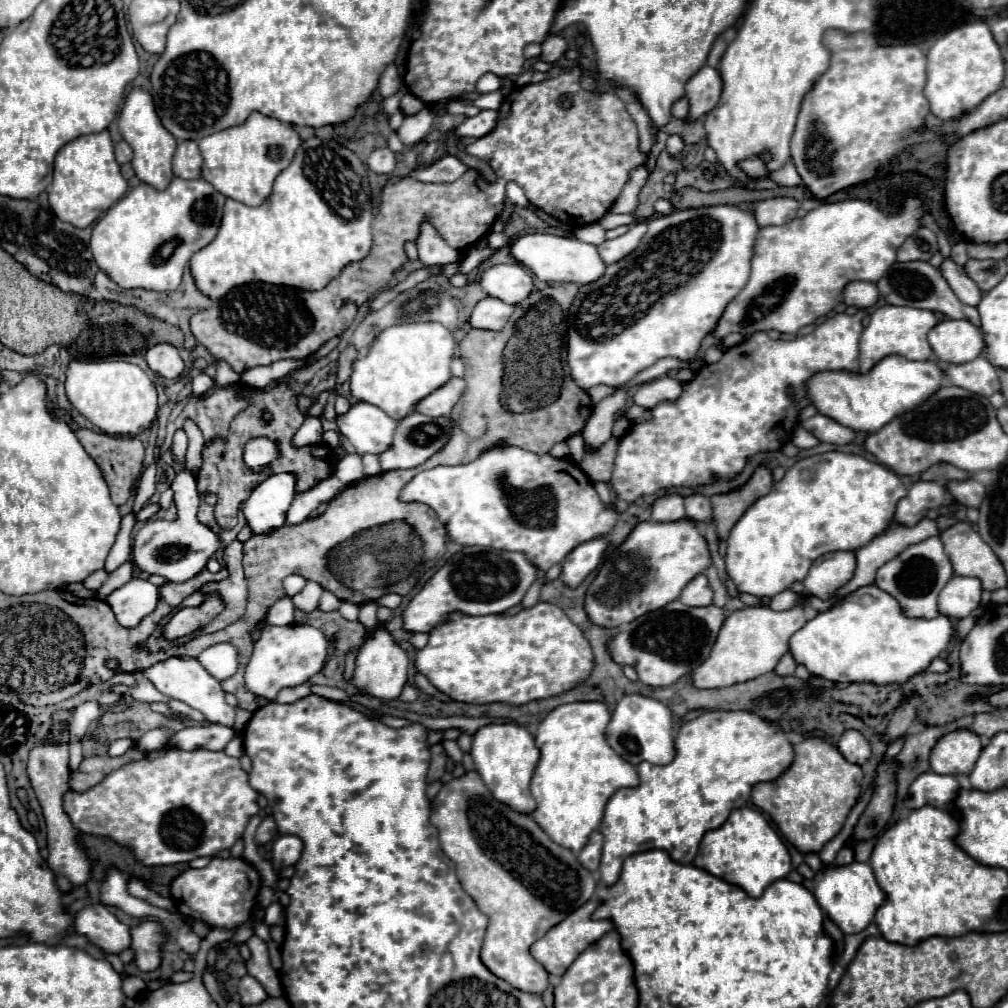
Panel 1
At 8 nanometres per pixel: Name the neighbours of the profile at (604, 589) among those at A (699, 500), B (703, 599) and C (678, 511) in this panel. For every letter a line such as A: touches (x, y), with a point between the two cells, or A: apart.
A: touches (693, 519)
B: touches (688, 583)
C: touches (668, 520)

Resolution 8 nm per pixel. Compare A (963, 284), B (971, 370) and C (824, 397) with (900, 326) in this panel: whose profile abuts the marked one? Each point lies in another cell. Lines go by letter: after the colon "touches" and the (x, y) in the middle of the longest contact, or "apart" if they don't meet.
A: apart
B: apart
C: touches (898, 355)

